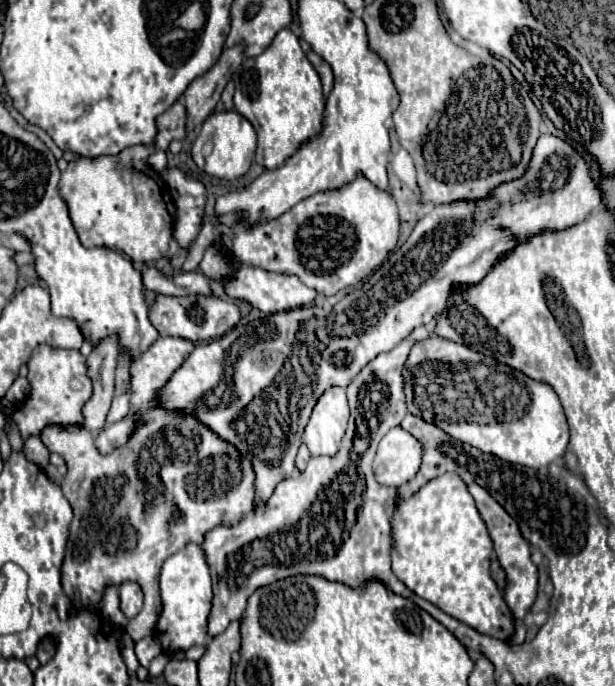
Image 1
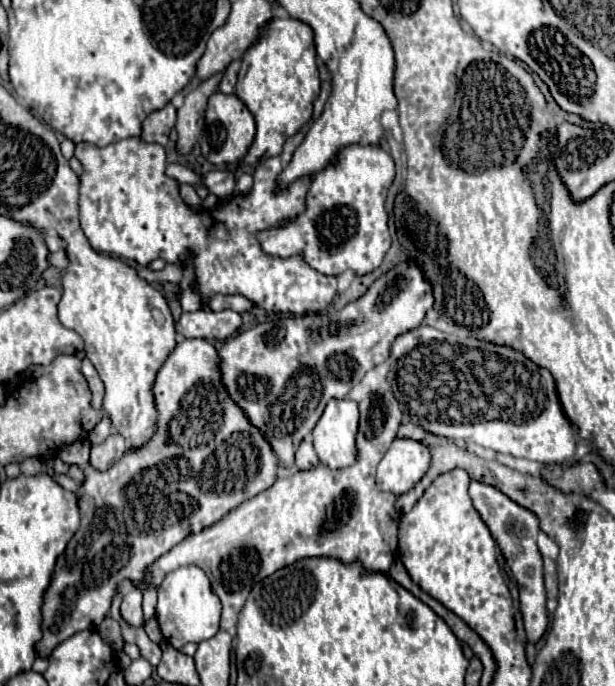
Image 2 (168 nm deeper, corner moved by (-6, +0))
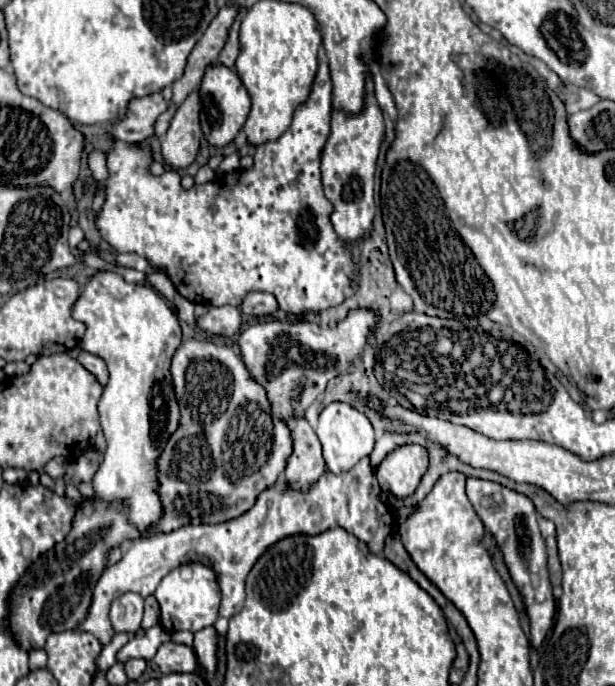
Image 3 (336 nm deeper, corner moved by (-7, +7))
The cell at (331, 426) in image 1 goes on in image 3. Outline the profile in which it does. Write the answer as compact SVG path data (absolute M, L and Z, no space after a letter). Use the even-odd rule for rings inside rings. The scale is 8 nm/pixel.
M333 402L319 414L317 436L323 444L323 458L327 462L327 468L333 474L351 470L359 460L363 460L365 456L371 454L373 444L375 444L375 432L373 432L371 422L367 420L367 416L343 402Z

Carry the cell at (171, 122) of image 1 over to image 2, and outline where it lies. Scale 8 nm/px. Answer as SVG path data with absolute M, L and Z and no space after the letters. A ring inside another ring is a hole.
M168 103L164 109L154 111L146 117L144 127L142 127L142 139L146 143L160 143L166 145L168 143L168 135L170 131L176 127L176 107L172 103Z

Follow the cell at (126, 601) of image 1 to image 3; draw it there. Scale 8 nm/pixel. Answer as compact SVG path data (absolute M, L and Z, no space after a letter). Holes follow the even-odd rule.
M135 592L121 594L119 598L115 598L111 602L109 618L111 618L115 632L135 634L141 626L141 618L143 618L143 598Z

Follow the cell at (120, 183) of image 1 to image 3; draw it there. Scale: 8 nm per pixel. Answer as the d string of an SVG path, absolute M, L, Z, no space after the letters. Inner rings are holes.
M319 64L319 70L317 70L317 76L313 80L313 86L311 86L311 92L309 92L309 98L307 102L303 102L295 114L293 114L293 122L291 126L287 128L287 132L277 138L275 142L265 142L261 146L257 146L255 150L255 156L253 156L253 166L247 168L247 170L237 170L233 174L229 174L231 180L221 180L221 174L215 176L213 182L207 182L207 184L195 184L191 190L183 190L181 188L181 176L175 172L175 170L169 170L165 172L163 176L151 176L149 174L149 164L151 164L151 154L137 148L137 146L131 146L131 144L125 144L125 142L119 142L115 140L113 142L113 148L107 156L107 168L109 168L109 178L107 178L107 200L103 204L103 210L99 214L99 218L95 220L103 240L117 252L135 252L139 256L143 256L151 268L157 268L157 270L163 270L165 274L169 274L169 280L173 282L173 286L177 288L177 292L181 296L185 296L187 300L195 302L195 304L207 304L207 306L235 306L239 308L241 306L241 298L245 298L249 292L269 292L277 298L279 302L279 308L283 312L289 312L289 314L309 314L309 312L323 312L327 308L333 308L333 306L339 306L339 302L343 302L345 298L345 288L351 286L351 280L353 280L353 258L351 258L351 250L345 246L345 242L335 234L333 226L331 226L331 202L327 202L325 194L323 194L323 186L321 186L321 170L319 170L319 164L321 164L321 152L323 152L323 146L327 142L327 134L329 134L329 120L331 120L331 78L329 78L329 66L327 64Z

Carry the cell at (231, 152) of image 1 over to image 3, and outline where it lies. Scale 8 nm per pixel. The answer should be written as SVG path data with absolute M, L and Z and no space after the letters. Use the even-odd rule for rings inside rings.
M211 64L205 70L203 82L199 84L197 92L199 92L199 104L201 104L199 118L201 118L201 128L203 128L205 138L209 140L209 144L217 148L229 144L237 136L237 132L243 128L243 122L247 120L247 114L251 108L249 94L239 74L223 64Z

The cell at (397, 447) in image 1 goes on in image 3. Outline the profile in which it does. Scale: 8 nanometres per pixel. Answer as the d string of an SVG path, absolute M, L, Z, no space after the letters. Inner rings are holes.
M407 444L393 450L379 464L375 476L381 490L387 490L397 498L407 498L417 490L421 476L427 472L427 464L427 450L419 444Z

